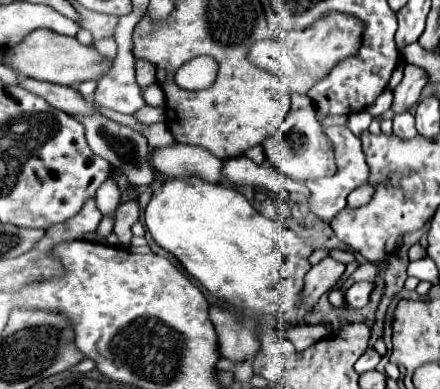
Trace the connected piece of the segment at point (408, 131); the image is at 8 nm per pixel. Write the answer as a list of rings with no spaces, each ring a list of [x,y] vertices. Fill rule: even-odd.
[[[407,112],[407,114],[399,114],[393,118],[393,132],[395,136],[403,138],[403,140],[409,140],[409,138],[415,138],[417,136],[417,130],[415,130],[415,120],[413,116]]]

